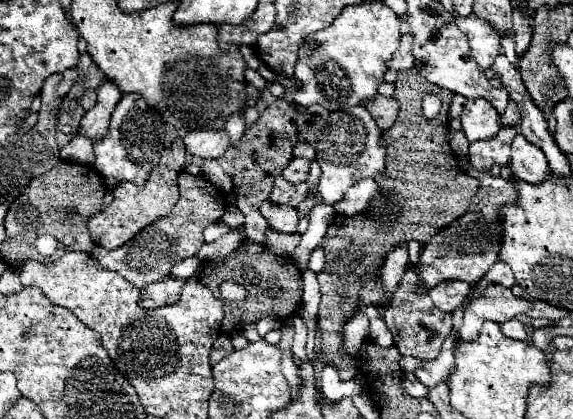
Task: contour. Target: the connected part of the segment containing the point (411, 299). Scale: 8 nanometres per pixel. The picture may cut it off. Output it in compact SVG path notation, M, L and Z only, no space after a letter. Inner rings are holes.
M407 267L401 283L397 285L391 307L385 311L383 319L393 333L393 345L399 349L401 355L411 355L421 361L433 361L437 359L445 337L451 333L451 313L437 311L437 307L433 307L433 301L429 299L429 293L421 295L413 291L413 287L417 287L417 271Z

